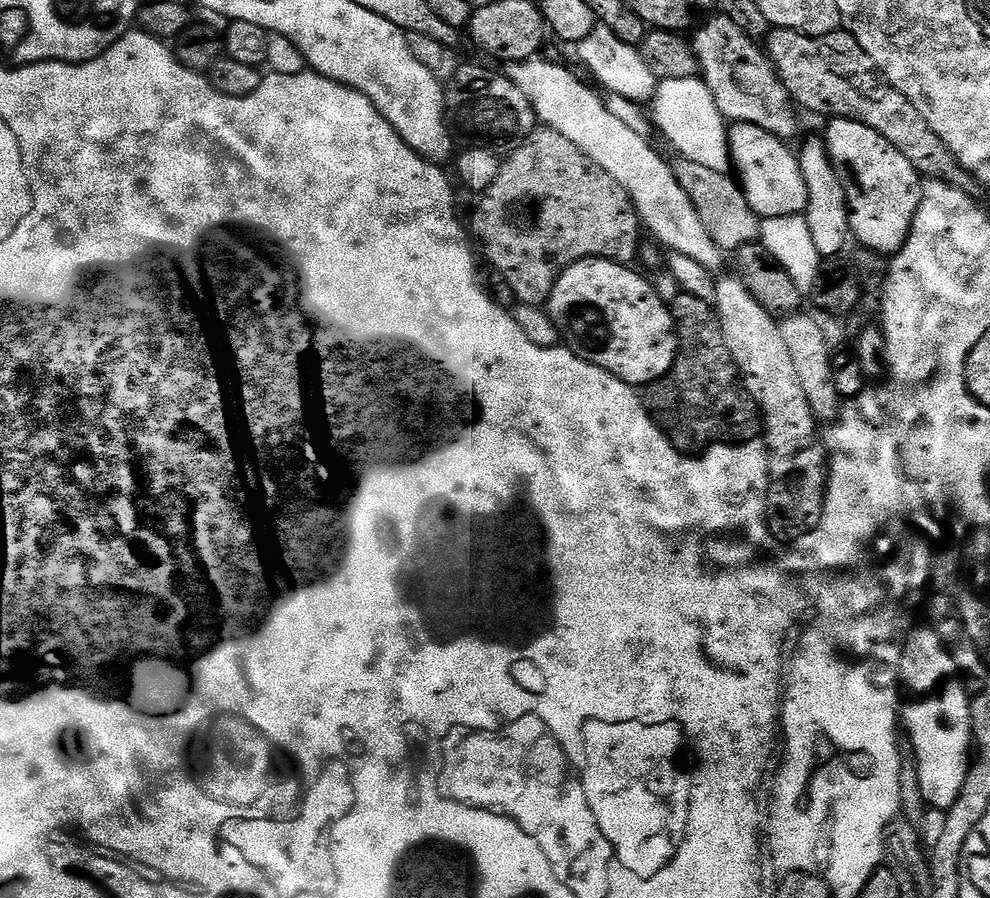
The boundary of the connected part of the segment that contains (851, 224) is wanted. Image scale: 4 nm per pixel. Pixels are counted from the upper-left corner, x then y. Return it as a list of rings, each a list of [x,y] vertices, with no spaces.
[[[839,118],[829,119],[827,124],[828,129],[822,133],[822,139],[824,145],[828,147],[828,156],[832,160],[834,170],[844,184],[844,193],[848,199],[848,227],[855,243],[859,247],[870,249],[871,252],[881,254],[899,252],[910,234],[914,214],[920,205],[922,187],[920,173],[897,148],[890,146],[890,142],[886,142],[886,138],[882,138],[882,134],[870,130],[870,126],[866,126],[862,122]]]

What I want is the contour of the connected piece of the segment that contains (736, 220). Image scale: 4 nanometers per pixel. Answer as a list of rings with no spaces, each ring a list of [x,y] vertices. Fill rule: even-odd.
[[[687,158],[675,161],[676,177],[686,190],[690,202],[694,202],[694,210],[698,210],[698,218],[702,218],[702,226],[714,238],[719,248],[725,253],[735,254],[740,248],[747,244],[754,244],[760,238],[761,217],[748,205],[744,197],[744,190],[731,175],[719,172],[716,166],[702,166],[698,162]],[[732,179],[732,180],[731,180]]]

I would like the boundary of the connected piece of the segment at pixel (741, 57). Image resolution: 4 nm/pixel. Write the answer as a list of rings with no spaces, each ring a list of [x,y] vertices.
[[[712,15],[707,17],[709,20],[700,29],[697,27],[691,33],[690,43],[700,64],[699,75],[710,94],[714,94],[718,110],[724,115],[725,121],[758,126],[774,134],[778,140],[792,142],[800,132],[800,120],[796,117],[798,108],[777,76],[765,49],[743,33],[729,17]]]

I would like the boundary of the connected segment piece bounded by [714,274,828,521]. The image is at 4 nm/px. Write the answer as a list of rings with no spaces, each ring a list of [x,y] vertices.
[[[732,274],[722,277],[717,282],[714,307],[716,317],[719,318],[722,326],[722,334],[726,334],[726,346],[730,346],[730,354],[734,358],[736,369],[740,371],[740,379],[744,381],[744,388],[760,407],[762,440],[770,457],[768,471],[771,483],[774,485],[771,515],[775,517],[778,514],[786,514],[786,510],[797,512],[800,509],[800,516],[807,521],[813,515],[812,491],[816,491],[817,494],[825,491],[828,458],[823,443],[818,439],[818,428],[816,432],[816,427],[818,427],[816,415],[810,410],[810,402],[806,402],[806,393],[802,391],[794,361],[790,359],[786,342],[782,339],[782,330],[777,317],[759,305],[743,282]]]

